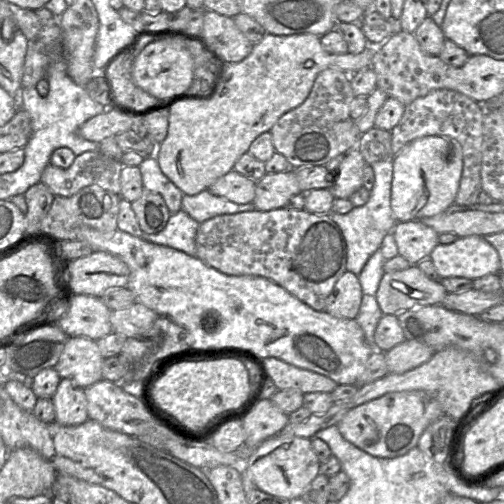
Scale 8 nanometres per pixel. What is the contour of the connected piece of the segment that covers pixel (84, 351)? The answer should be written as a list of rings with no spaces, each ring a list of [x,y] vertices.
[[[70,337],[53,368],[61,379],[70,379],[78,387],[86,388],[103,380],[104,359],[96,341],[85,337]]]

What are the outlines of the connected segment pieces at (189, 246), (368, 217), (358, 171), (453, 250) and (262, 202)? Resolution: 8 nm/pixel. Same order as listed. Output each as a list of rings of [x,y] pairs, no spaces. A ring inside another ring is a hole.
[[[184,210],[171,213],[165,228],[157,234],[143,232],[143,240],[170,247],[189,256],[197,257],[196,234],[199,223]]]
[[[379,161],[371,164],[375,175],[374,187],[369,201],[361,207],[354,207],[347,214],[331,212],[332,220],[340,227],[347,244],[346,271],[358,276],[369,258],[381,247],[384,237],[397,224],[391,209],[391,188],[393,161]]]
[[[352,148],[324,165],[332,175],[332,185],[328,189],[336,199],[348,199],[362,187],[363,170],[366,165],[358,148]]]
[[[467,236],[451,244],[438,244],[429,258],[442,279],[475,280],[500,273],[499,254],[483,236]]]
[[[294,169],[275,174],[266,173],[255,183],[256,192],[252,203],[258,211],[284,208],[291,197],[302,193]]]

